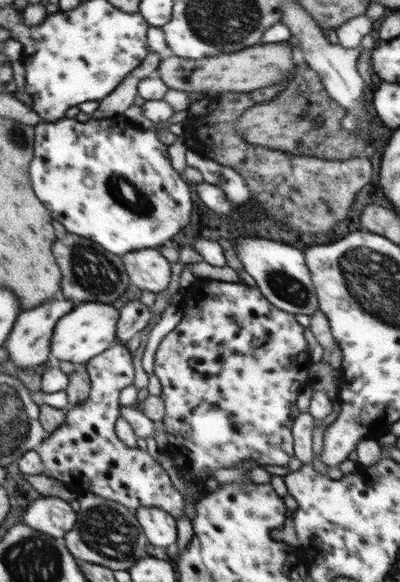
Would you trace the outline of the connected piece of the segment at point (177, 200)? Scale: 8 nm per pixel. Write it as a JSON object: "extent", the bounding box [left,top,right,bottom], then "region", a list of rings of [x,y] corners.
{"extent":[30,110,192,256],"region":[[[188,110],[175,112],[154,128],[120,126],[116,120],[92,118],[81,122],[64,117],[56,122],[40,121],[35,124],[34,158],[30,164],[30,180],[38,200],[50,210],[52,218],[66,226],[68,232],[96,240],[104,250],[116,256],[143,248],[160,248],[186,226],[192,214],[190,188],[172,167],[168,145],[158,138],[158,130],[171,124],[186,122]]]}

